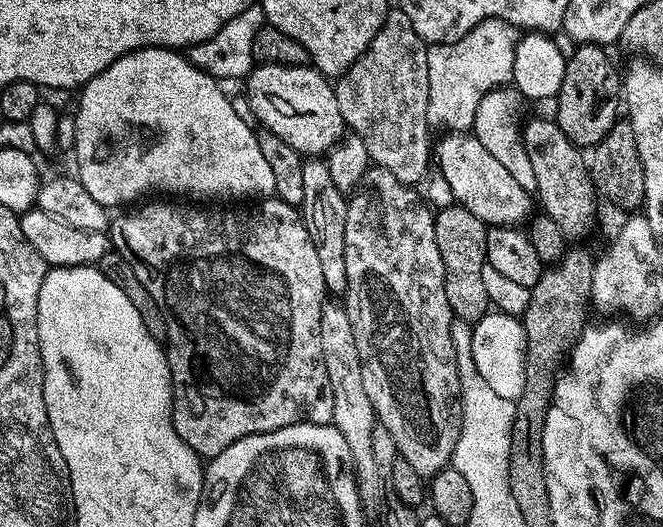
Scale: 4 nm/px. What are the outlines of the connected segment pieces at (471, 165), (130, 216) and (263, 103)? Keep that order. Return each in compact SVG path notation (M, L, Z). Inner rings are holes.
M464 130L449 132L452 132L449 136L435 141L434 164L435 167L436 164L440 167L441 178L444 179L445 186L452 191L451 199L470 210L470 214L474 214L486 226L519 225L519 220L523 221L533 211L533 197L526 190L522 190L518 182L514 182L509 172L486 151L486 146L478 142L475 134Z
M275 198L261 199L257 203L260 204L257 208L232 206L229 207L232 208L229 212L211 212L208 209L211 207L208 206L183 208L180 205L183 203L180 202L148 203L152 202L144 202L131 210L116 214L121 216L116 216L112 220L110 244L114 251L126 258L126 262L130 262L134 274L138 274L138 282L146 286L150 298L154 298L166 322L166 351L172 375L172 425L178 438L182 438L182 442L186 442L186 446L190 446L190 450L197 452L201 458L211 458L222 454L226 446L250 434L273 432L295 424L333 423L334 390L330 386L330 374L326 374L326 358L322 354L320 337L322 306L326 302L323 264L325 261L311 240L311 231L304 224L303 215L293 205Z
M257 63L248 73L246 84L248 108L256 115L255 123L288 142L304 158L316 158L327 153L345 133L346 125L342 110L338 110L335 87L329 77L311 66L295 68Z

